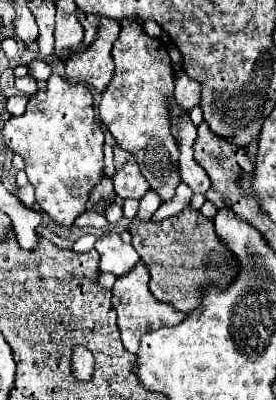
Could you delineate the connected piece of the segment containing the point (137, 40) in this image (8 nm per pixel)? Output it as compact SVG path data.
M122 19L118 23L120 35L112 49L114 77L102 91L98 113L118 145L136 157L136 163L150 187L162 197L162 201L170 201L170 193L174 193L180 183L180 151L170 133L166 107L166 99L174 93L174 69L164 43L146 35L140 19Z

